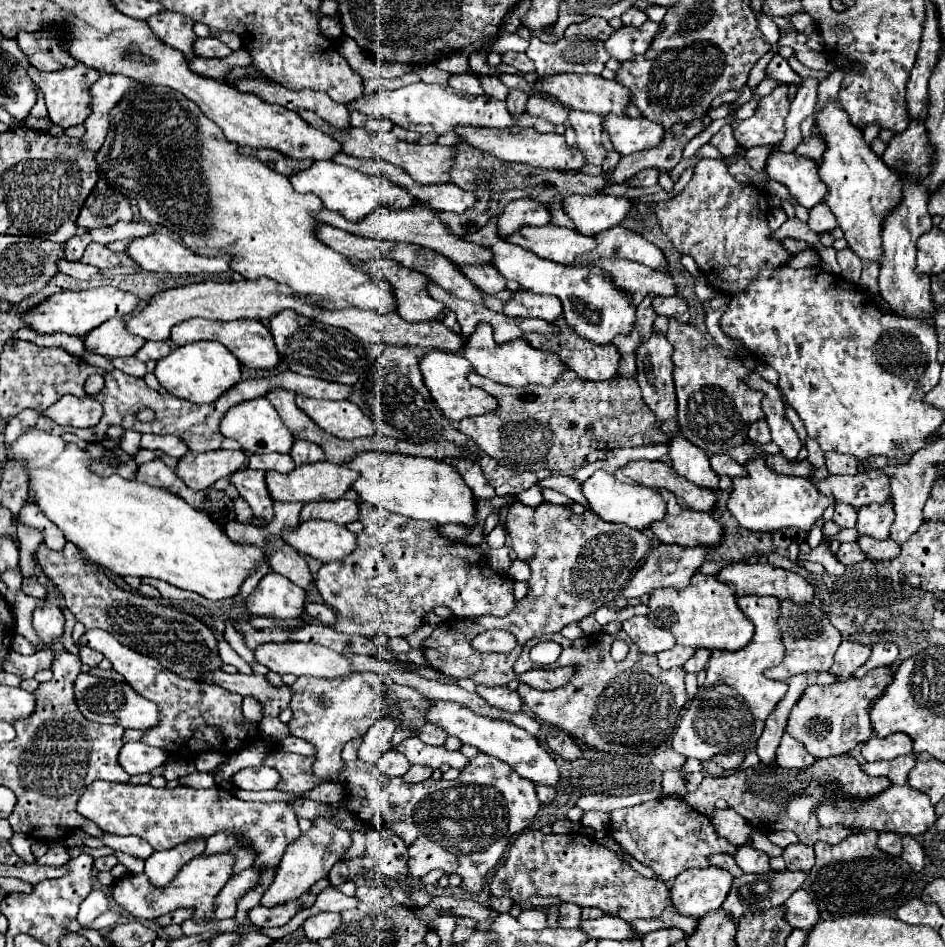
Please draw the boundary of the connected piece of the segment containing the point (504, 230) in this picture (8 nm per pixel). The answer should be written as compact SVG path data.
M516 199L512 201L498 219L498 233L504 239L508 233L514 233L520 225L544 225L550 221L548 209L534 199Z

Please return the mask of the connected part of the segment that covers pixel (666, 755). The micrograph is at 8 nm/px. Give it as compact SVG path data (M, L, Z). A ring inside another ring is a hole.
M666 749L666 751L660 751L652 757L652 763L660 769L660 771L668 771L668 769L678 769L682 771L684 763L686 763L686 757L680 755L680 753L674 753L672 749Z

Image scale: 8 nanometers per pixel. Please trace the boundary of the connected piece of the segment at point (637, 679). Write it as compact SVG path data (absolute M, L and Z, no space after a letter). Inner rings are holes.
M622 631L618 635L594 633L574 641L564 639L560 633L556 633L526 643L520 659L514 665L516 675L532 669L528 653L536 643L546 639L562 645L562 653L556 661L558 667L564 665L578 665L582 669L586 667L586 681L570 681L566 687L554 691L536 691L526 683L520 683L518 695L522 703L534 713L536 719L560 727L562 731L570 733L576 741L608 757L646 755L672 737L680 709L688 701L688 693L684 687L686 671L682 667L670 671L660 669L656 657L640 653L632 641L626 641L630 647L626 659L614 661L610 657L610 645L614 639L622 639Z

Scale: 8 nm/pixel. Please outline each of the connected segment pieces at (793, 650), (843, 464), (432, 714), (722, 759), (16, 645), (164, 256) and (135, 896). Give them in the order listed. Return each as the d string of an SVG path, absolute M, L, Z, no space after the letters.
M786 601L780 603L780 629L782 629L782 641L786 647L786 657L780 665L766 669L766 677L786 681L788 677L798 673L828 671L832 667L834 653L840 647L842 637L816 603L814 605L792 605Z
M827 452L825 460L827 469L831 474L855 475L858 472L859 460L854 456Z
M430 701L430 707L428 707L424 719L428 723L438 725L442 731L446 731L446 735L458 737L462 743L474 745L482 753L494 755L494 757L502 759L516 773L520 773L520 777L528 777L534 783L552 785L552 787L556 787L556 783L558 783L560 771L558 771L554 759L550 757L550 753L540 747L540 743L538 743L536 737L532 737L528 731L516 727L514 723L476 715L472 709L468 709L468 707L460 705L460 703L454 703L454 701Z
M718 753L712 757L712 761L726 771L734 771L742 763L742 759L744 759L744 753Z
M20 634L15 635L11 649L22 655L32 655L35 653L34 646Z
M152 233L148 237L140 237L140 239L132 239L126 247L126 253L146 271L158 271L158 273L170 273L170 275L196 275L196 273L224 273L228 271L230 265L230 257L228 255L220 255L220 257L202 257L192 253L188 247L184 247L182 243L170 239L168 235L160 235L160 233Z
M202 853L196 859L188 861L180 873L176 873L176 877L172 879L172 883L168 883L166 887L156 887L148 881L148 877L142 877L142 873L132 875L126 873L124 877L116 879L112 889L110 889L110 897L116 901L116 905L120 905L124 911L128 911L132 917L136 919L156 919L160 915L172 913L176 909L192 909L192 921L204 925L208 921L212 921L212 911L214 911L214 899L220 893L220 889L228 883L228 879L232 877L232 867L234 867L234 855L232 853Z

